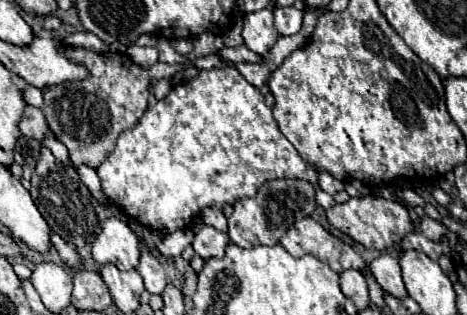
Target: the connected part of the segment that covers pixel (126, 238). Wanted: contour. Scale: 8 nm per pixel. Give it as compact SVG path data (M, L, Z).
M110 217L92 245L92 259L98 265L116 265L120 271L138 267L140 241L134 231L116 217Z

